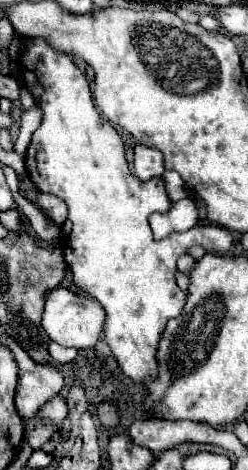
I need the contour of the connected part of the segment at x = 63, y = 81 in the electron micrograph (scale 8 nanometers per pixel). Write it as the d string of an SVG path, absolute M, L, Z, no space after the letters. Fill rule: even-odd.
M23 38L23 50L19 56L23 80L29 92L33 94L35 102L43 110L41 126L33 132L25 166L29 178L35 182L39 192L55 194L61 198L67 208L69 216L61 226L59 244L65 254L65 262L73 272L73 282L87 294L91 294L107 312L107 324L103 328L105 340L117 358L125 376L129 376L137 384L145 384L147 380L155 380L159 372L157 362L157 346L165 332L167 320L177 318L187 302L187 294L177 286L175 272L177 260L189 252L191 246L203 246L207 252L225 254L231 244L231 232L223 226L199 222L195 228L187 232L175 232L163 240L153 240L153 232L149 228L149 214L151 212L165 212L169 208L169 198L165 192L165 184L161 178L155 180L139 180L127 168L125 160L125 146L117 130L97 112L91 88L85 74L79 70L75 60L67 54L57 54L51 50L43 40Z

